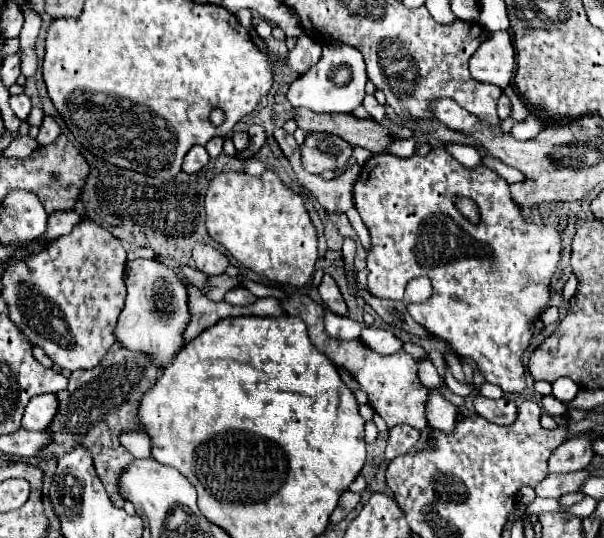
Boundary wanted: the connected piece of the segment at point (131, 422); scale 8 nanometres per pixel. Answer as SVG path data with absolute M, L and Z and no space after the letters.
M114 344L96 368L72 372L68 388L56 394L58 414L52 418L50 428L46 428L54 430L54 442L50 442L42 454L36 454L36 458L60 460L62 454L70 450L90 450L96 474L100 476L110 500L116 506L122 506L124 498L118 492L118 478L122 476L122 470L134 462L134 456L120 444L120 436L128 430L142 430L138 422L138 406L142 396L156 384L158 376L160 370L156 370L144 354L130 354L120 348L120 344Z

